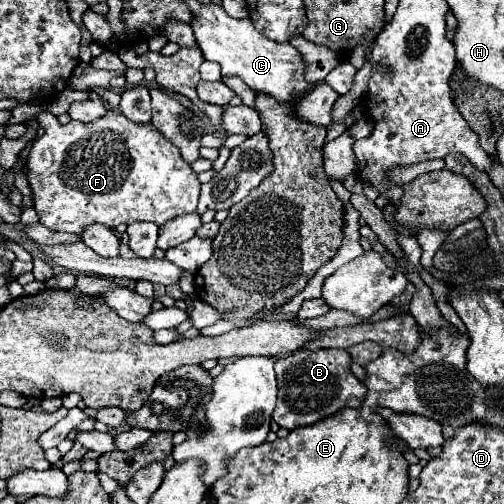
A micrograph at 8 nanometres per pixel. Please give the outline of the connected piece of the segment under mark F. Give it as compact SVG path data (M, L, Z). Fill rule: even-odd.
M43 110L37 116L43 126L43 136L33 140L29 152L29 186L33 190L35 210L43 226L55 232L71 232L81 234L87 224L101 222L109 228L133 222L153 222L157 226L173 220L181 214L189 214L197 210L201 182L197 174L191 170L175 144L171 144L153 124L135 124L125 114L107 110L105 116L91 124L69 122L65 126L59 120Z

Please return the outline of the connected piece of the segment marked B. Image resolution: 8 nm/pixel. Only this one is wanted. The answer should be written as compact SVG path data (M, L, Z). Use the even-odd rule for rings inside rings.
M297 350L287 358L277 360L275 372L277 372L277 406L273 412L273 420L287 430L295 430L299 426L315 424L335 412L339 412L345 406L359 408L363 396L367 394L367 388L363 382L359 382L351 370L351 356L347 350Z

